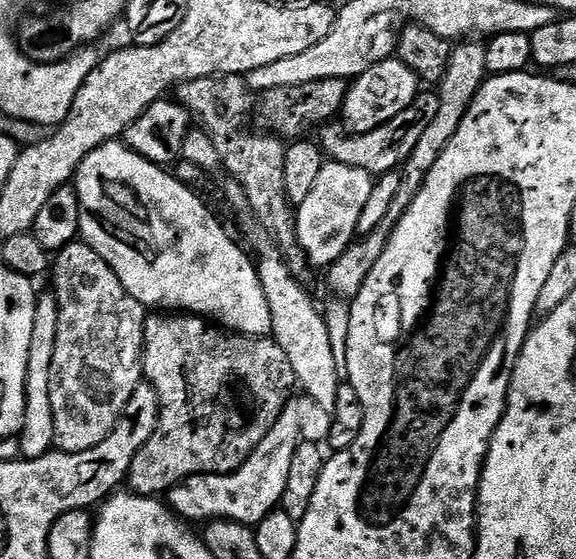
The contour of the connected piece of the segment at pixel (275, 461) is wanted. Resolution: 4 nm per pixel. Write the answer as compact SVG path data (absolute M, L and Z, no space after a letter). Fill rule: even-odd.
M296 403L286 405L285 410L275 419L275 427L267 431L263 443L255 447L255 451L248 457L234 473L200 473L194 477L187 477L180 481L167 494L167 504L178 518L186 522L201 521L238 521L244 525L255 527L261 520L278 508L287 488L287 479L290 474L291 459L294 458L296 447L302 441L299 435L299 407Z

